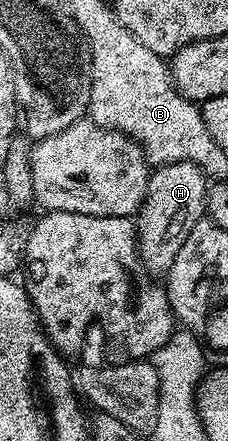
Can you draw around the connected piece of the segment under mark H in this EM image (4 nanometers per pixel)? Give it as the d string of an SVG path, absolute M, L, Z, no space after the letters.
M178 162L158 166L150 173L150 186L142 207L136 213L138 230L138 259L141 267L147 268L154 276L165 277L184 238L192 234L192 226L203 219L206 210L208 177L192 162Z

